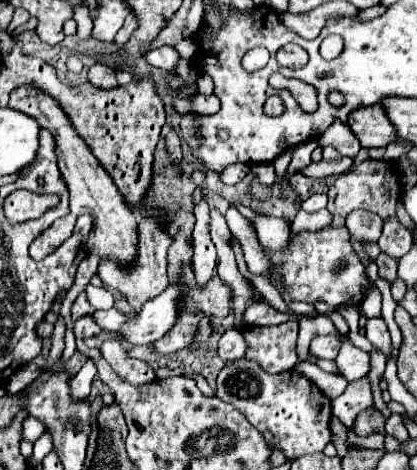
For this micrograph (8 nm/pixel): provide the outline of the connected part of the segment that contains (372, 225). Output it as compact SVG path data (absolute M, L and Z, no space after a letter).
M354 211L348 215L346 219L346 227L350 229L350 237L352 237L352 247L356 249L360 261L364 261L364 265L370 265L370 257L364 251L364 243L376 243L382 235L382 219L376 217L374 213L368 211Z

